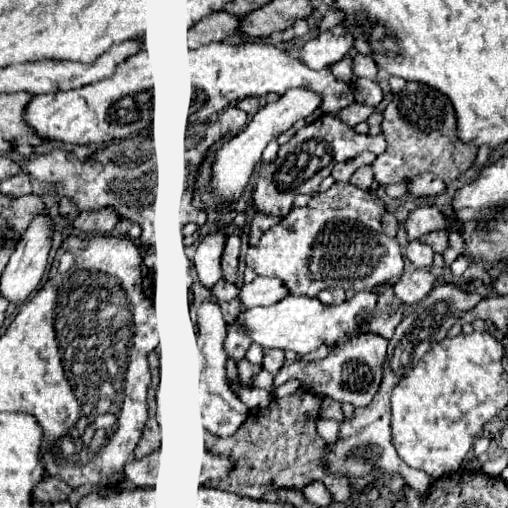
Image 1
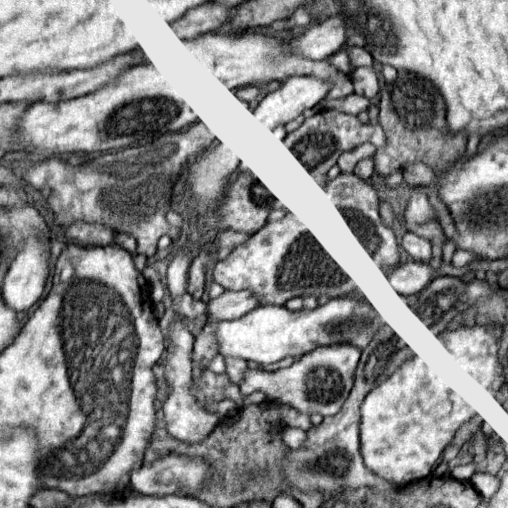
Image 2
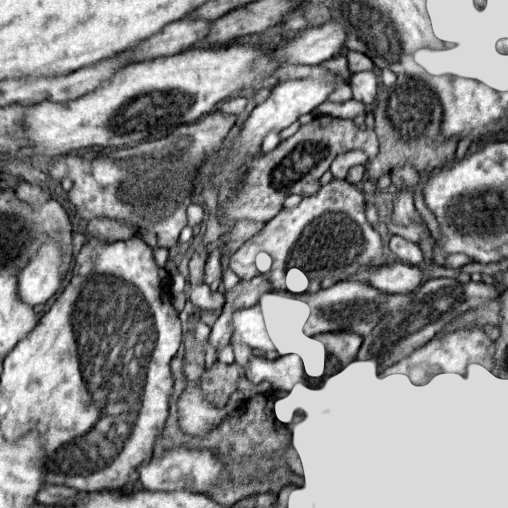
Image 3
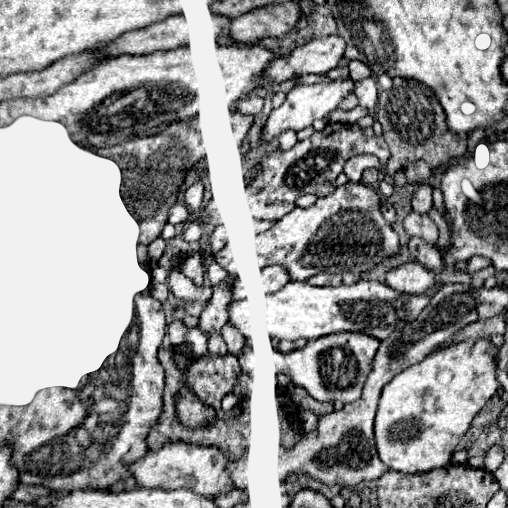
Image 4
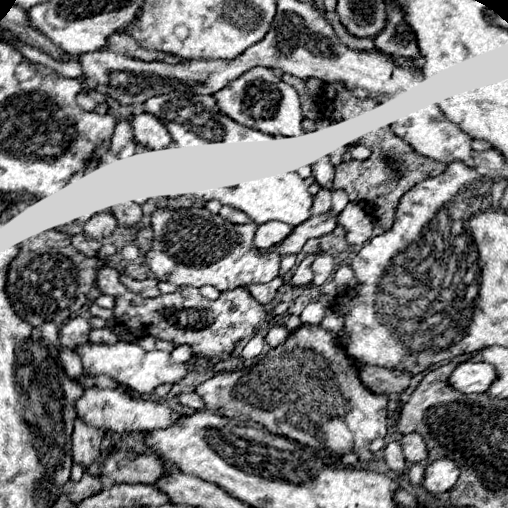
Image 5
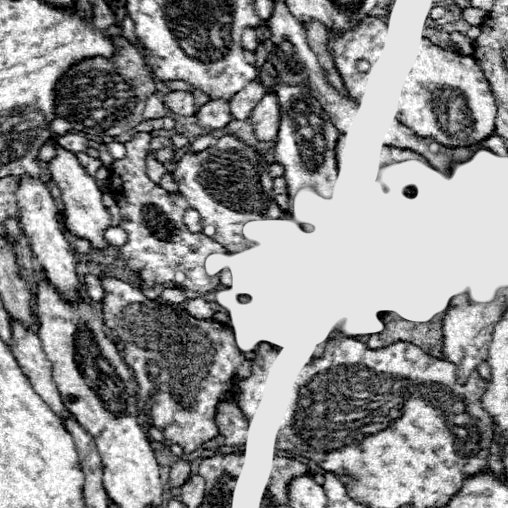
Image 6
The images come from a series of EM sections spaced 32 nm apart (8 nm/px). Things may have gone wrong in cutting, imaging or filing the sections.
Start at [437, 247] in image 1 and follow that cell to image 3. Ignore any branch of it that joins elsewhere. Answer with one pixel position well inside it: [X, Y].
[413, 232]

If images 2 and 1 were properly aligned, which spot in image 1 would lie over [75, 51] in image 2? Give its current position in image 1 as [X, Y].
[69, 43]

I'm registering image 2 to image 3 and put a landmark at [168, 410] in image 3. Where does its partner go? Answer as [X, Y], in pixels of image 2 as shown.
[156, 414]

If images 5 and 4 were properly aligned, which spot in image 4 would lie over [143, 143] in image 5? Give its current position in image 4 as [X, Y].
[407, 263]

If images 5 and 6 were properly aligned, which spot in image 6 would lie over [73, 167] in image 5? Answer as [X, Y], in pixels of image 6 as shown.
[195, 77]

